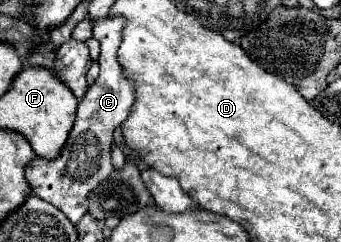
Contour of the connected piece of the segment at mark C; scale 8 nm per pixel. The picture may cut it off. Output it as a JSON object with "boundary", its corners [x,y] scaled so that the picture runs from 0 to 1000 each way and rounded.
{"boundary":[[[358,70],[282,79],[276,161],[287,161],[293,194],[299,194],[293,252],[287,252],[293,318],[282,326],[276,351],[258,360],[246,409],[229,426],[229,475],[223,475],[217,525],[199,558],[199,583],[182,616],[182,640],[152,665],[106,649],[76,698],[76,740],[94,773],[94,806],[111,806],[117,822],[152,839],[217,930],[258,872],[258,806],[270,798],[270,781],[334,707],[334,690],[323,674],[328,550],[346,517],[358,517],[370,500],[370,483],[393,434],[387,343],[358,310],[358,277],[346,269],[346,244],[340,244],[358,112],[364,112]]]}

